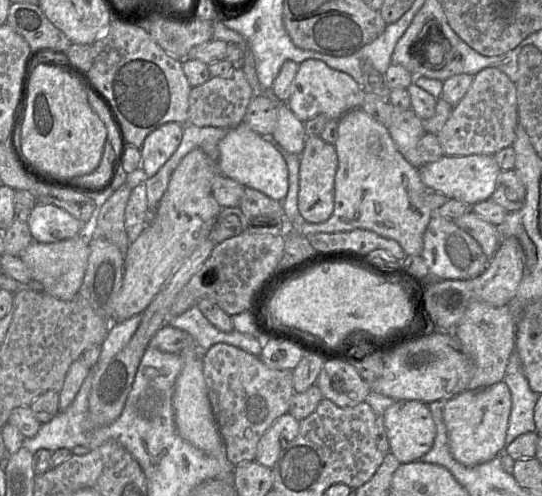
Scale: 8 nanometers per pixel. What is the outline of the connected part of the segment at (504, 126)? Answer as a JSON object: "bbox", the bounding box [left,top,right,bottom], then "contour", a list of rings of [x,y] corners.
{"bbox":[436,67,518,156],"contour":[[[487,67],[474,75],[464,97],[436,134],[444,156],[494,155],[512,146],[516,137],[518,105],[516,84],[501,70]]]}

